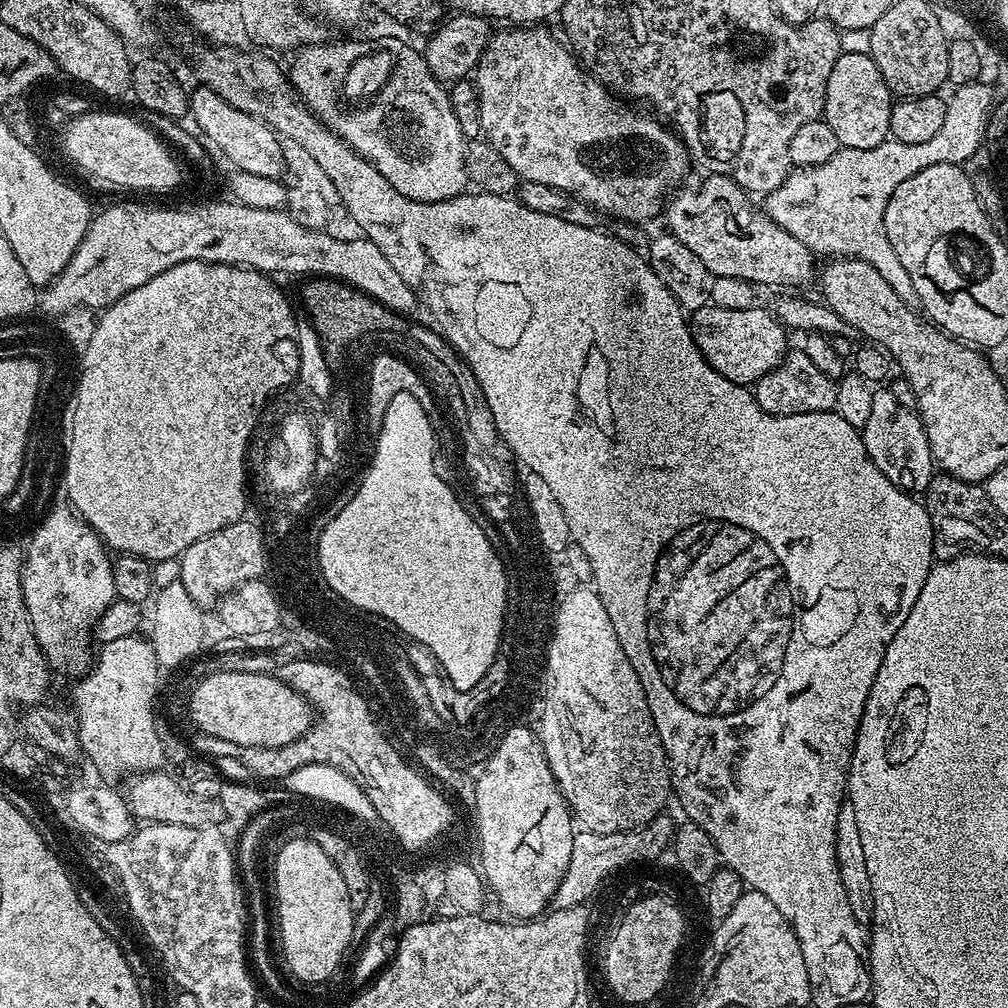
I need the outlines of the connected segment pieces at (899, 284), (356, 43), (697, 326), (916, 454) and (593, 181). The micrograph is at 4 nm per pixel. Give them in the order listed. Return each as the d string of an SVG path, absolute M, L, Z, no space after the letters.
M985 82L974 84L961 84L955 89L956 93L947 97L946 119L942 127L930 142L898 142L891 138L883 140L878 146L870 150L854 150L853 148L841 148L830 162L822 166L810 166L809 168L796 168L789 172L786 182L778 186L773 192L763 197L763 211L778 224L783 230L788 231L804 242L805 246L815 254L824 258L855 258L862 262L870 262L890 286L894 286L894 294L902 298L902 302L915 305L917 303L914 282L910 282L910 274L906 274L906 266L898 259L894 246L890 246L890 238L886 238L886 202L890 202L890 194L906 182L906 178L914 178L918 170L926 170L926 166L938 166L939 164L963 165L984 143L985 132L989 124L989 116L994 105L992 88Z
M377 39L373 44L368 40L344 40L341 44L332 43L310 44L301 47L295 53L297 56L292 60L290 79L292 87L295 88L301 101L307 104L310 111L331 132L339 134L356 153L369 160L378 170L378 174L382 174L382 178L386 178L386 182L390 182L390 186L394 186L394 190L398 190L398 194L406 194L406 198L417 200L423 204L442 202L461 195L470 184L464 165L466 138L462 134L462 126L458 126L454 108L450 106L448 88L437 80L436 76L428 69L428 63L425 60L418 62L418 98L406 98L408 130L404 132L404 126L402 126L402 156L400 156L386 142L386 136L382 136L384 132L388 132L388 136L392 136L392 132L396 132L396 136L400 136L400 112L396 112L396 120L392 120L392 116L388 116L388 120L380 120L380 116L376 116L376 120L372 120L372 116L368 116L368 126L364 126L364 113L362 113L368 94L372 94L386 78L384 39Z
M709 302L691 313L690 327L702 358L706 358L722 378L730 378L730 382L735 384L755 385L757 380L784 361L790 348L789 333L784 325L763 306L750 310L722 310L722 306Z
M889 390L873 391L870 418L862 435L866 454L870 454L874 466L878 466L894 486L909 494L920 494L927 489L934 475L934 461L924 424L915 411L902 406Z
M508 26L505 27L508 28L505 32L493 31L489 35L488 44L485 45L484 52L474 69L474 83L480 111L480 131L483 139L492 144L494 150L506 160L510 170L514 170L514 174L521 181L529 180L530 182L542 182L542 186L554 186L554 190L562 190L586 202L605 217L613 216L611 219L616 222L644 222L640 220L648 220L656 215L659 217L666 197L677 186L683 185L686 180L684 175L688 172L690 157L683 140L663 119L657 118L651 111L648 111L649 113L639 112L636 109L639 107L613 95L591 72L582 67L571 47L559 35L556 37L550 29L544 27L548 26Z

